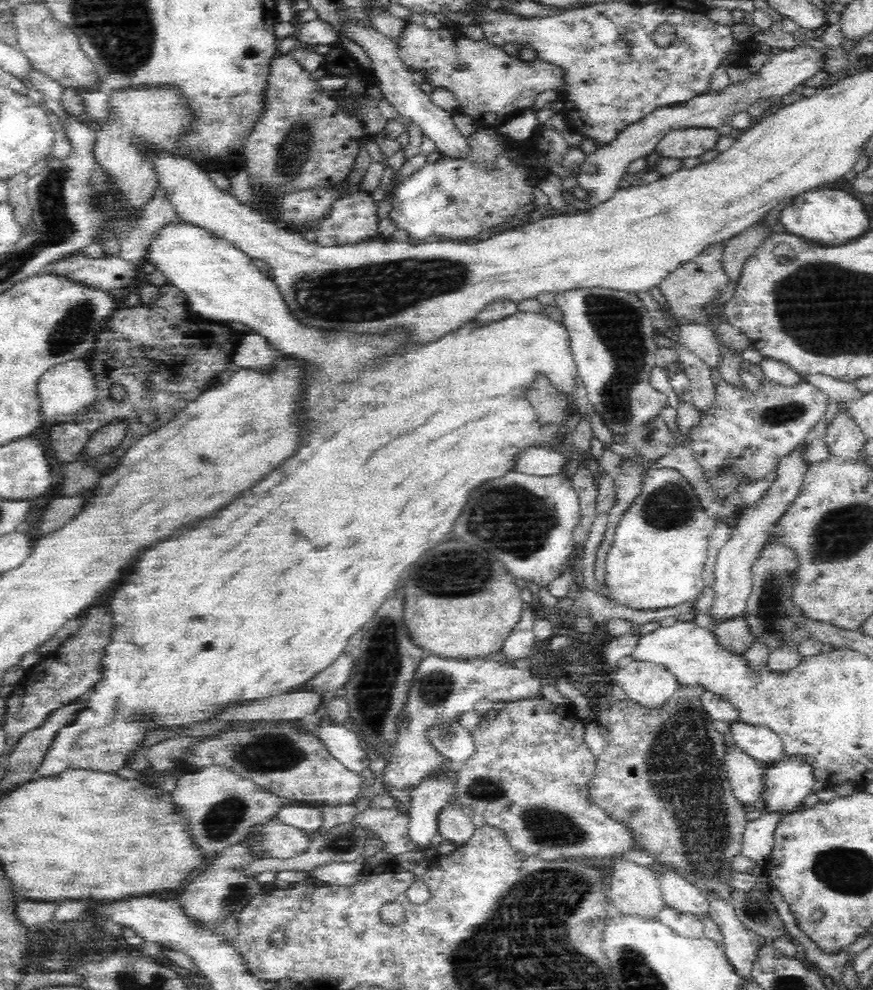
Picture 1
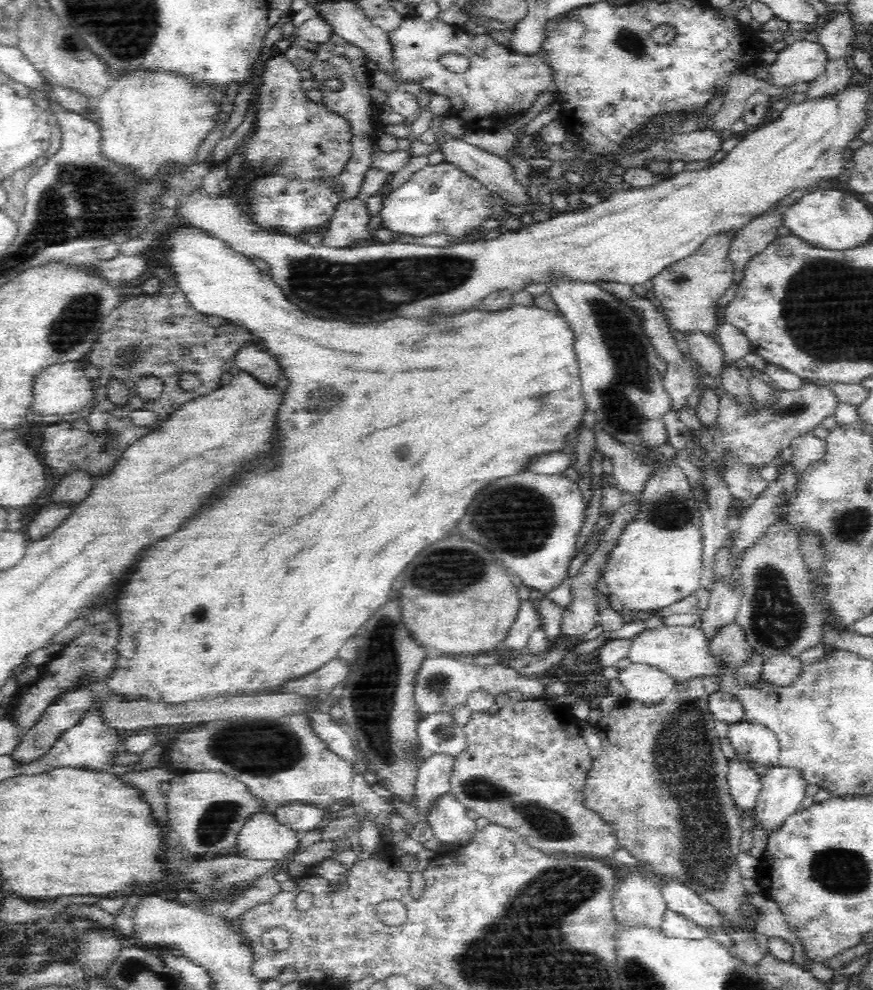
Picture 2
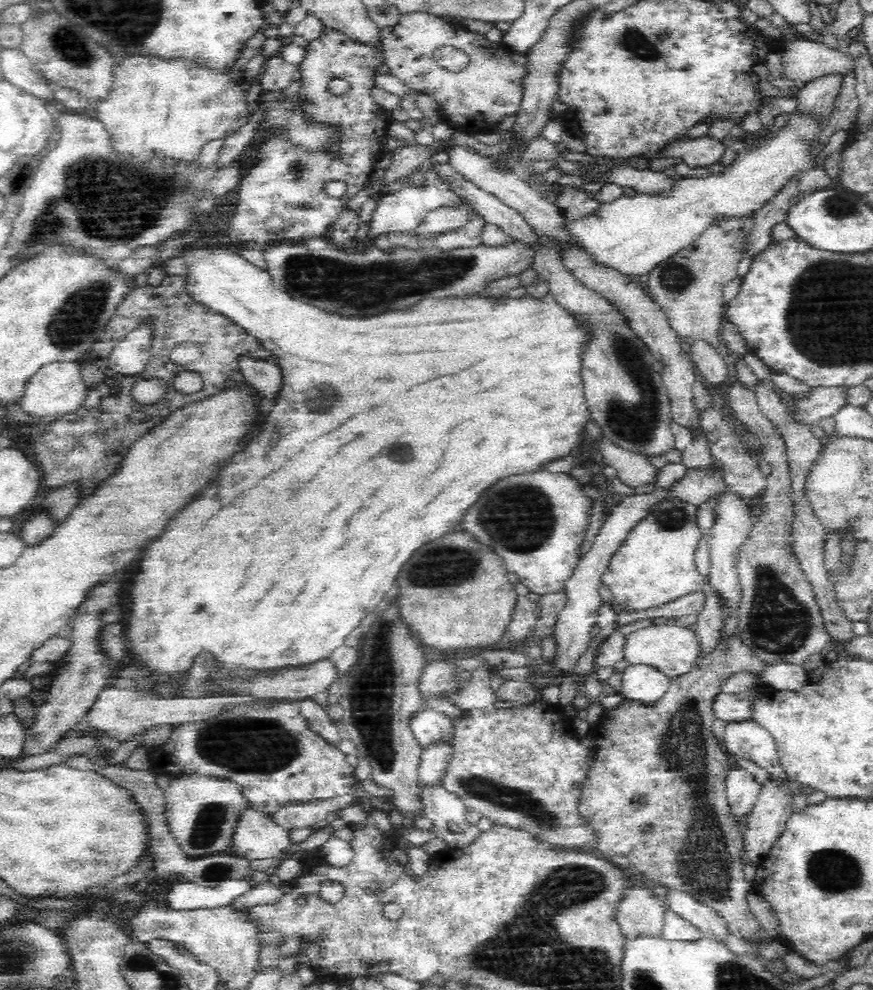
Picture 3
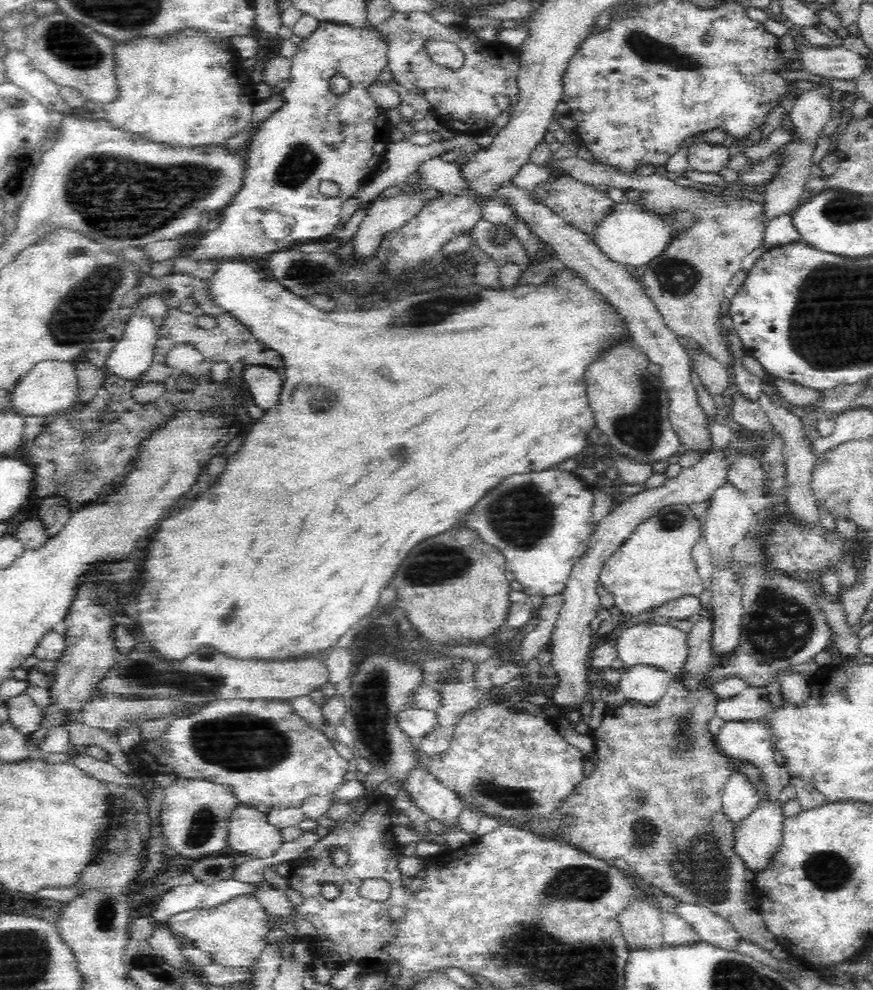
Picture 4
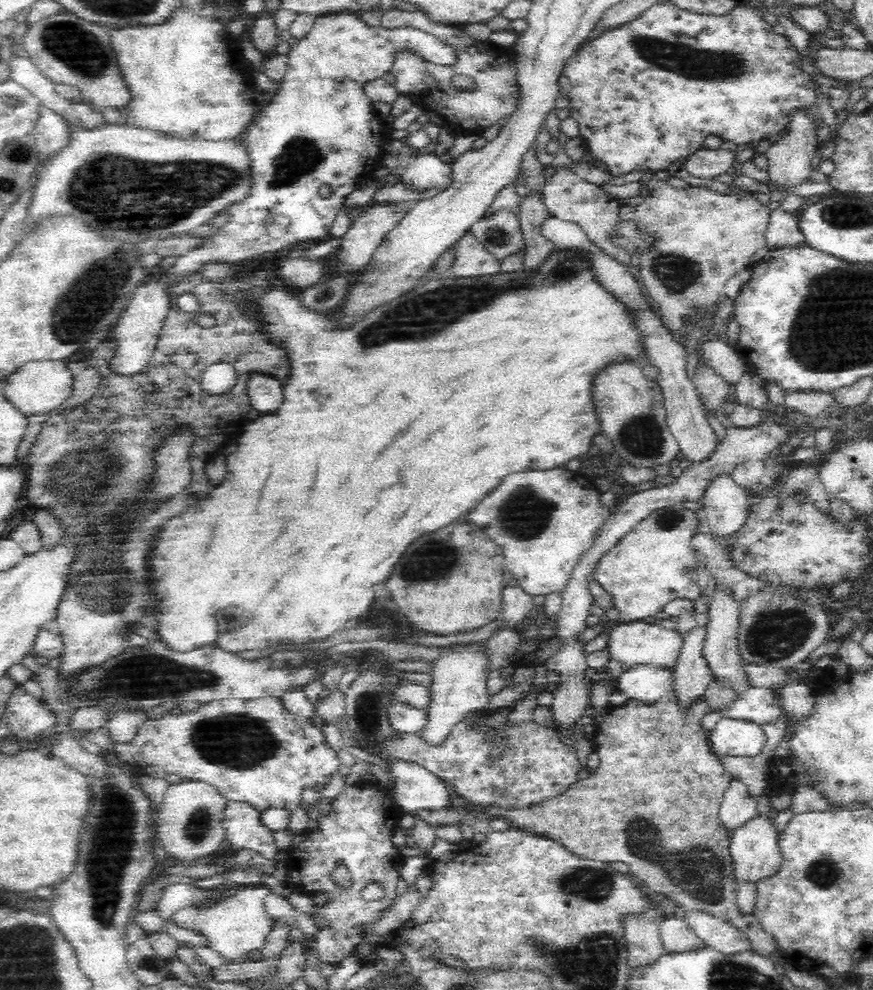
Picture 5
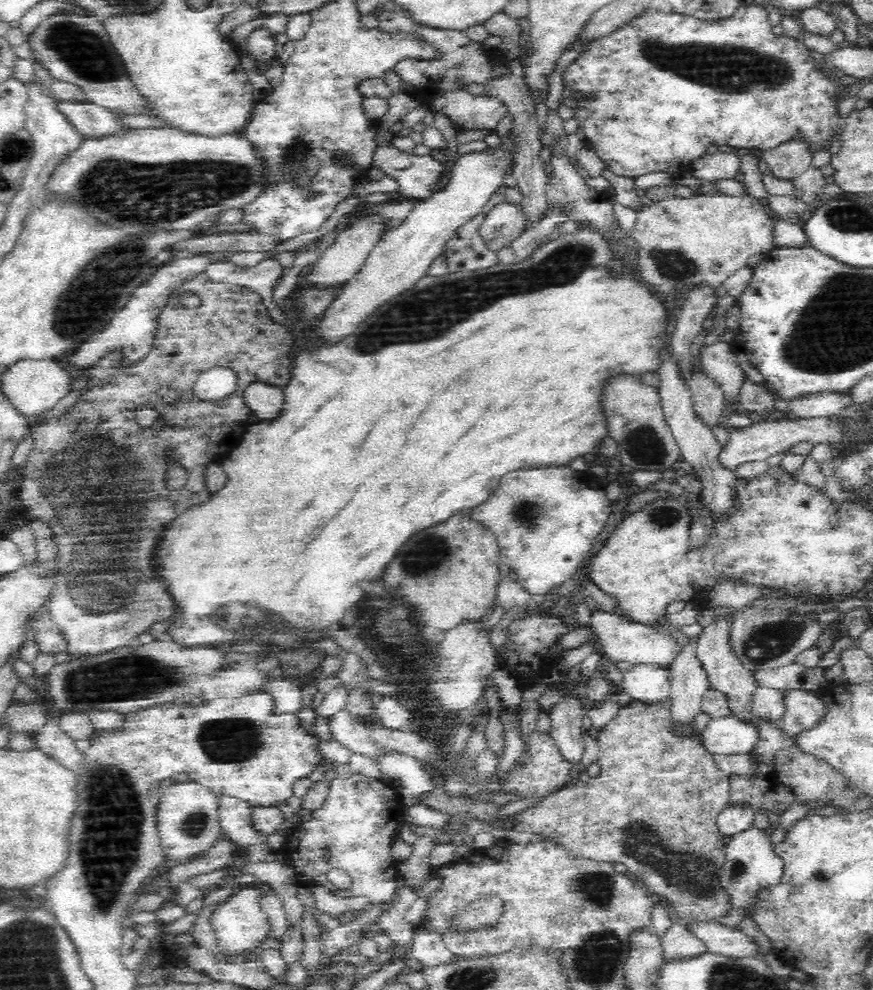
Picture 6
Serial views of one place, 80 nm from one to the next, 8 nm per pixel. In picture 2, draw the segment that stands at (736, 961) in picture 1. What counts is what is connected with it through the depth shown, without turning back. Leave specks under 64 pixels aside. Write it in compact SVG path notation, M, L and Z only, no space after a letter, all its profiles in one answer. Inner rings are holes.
M725 920L723 930L726 930L726 933L732 939L732 948L729 949L730 952L744 959L746 963L756 964L762 958L772 955L770 942L766 935L759 937L754 932L745 932L744 930L740 930L739 934L736 934L736 931L730 931L731 928L727 928Z

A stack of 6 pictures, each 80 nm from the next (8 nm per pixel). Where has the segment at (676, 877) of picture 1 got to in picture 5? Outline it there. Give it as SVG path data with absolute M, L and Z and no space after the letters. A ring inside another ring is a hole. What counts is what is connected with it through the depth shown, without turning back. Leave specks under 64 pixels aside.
M690 910L685 920L708 948L724 954L748 952L752 943L730 921L712 918L707 912Z

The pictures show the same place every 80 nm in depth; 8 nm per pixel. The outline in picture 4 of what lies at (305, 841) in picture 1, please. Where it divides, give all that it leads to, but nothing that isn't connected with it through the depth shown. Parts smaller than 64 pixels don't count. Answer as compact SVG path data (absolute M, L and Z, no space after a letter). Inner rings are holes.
M238 803L227 824L229 853L248 853L254 858L270 858L284 842L281 830L266 822L266 813Z

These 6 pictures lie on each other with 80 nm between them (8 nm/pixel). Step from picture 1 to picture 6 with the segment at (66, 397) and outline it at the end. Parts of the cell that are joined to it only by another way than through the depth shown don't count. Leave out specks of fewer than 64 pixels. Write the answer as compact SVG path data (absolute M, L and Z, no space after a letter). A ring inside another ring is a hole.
M18 359L10 363L1 374L1 390L5 398L25 418L38 416L50 410L70 390L71 380L67 369L54 359Z

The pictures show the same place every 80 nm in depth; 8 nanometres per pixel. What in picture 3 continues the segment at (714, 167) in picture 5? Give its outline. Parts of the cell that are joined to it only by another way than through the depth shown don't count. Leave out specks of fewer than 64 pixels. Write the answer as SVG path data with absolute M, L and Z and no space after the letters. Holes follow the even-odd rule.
M705 135L699 138L684 138L676 145L670 146L663 157L682 158L691 169L704 169L718 164L725 156L726 149L720 140Z

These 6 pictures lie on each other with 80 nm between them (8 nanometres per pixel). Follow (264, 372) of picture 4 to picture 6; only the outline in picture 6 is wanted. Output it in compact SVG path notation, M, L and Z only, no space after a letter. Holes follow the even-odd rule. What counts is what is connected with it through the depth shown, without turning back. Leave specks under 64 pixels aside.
M264 382L253 384L242 394L246 406L251 410L253 420L274 420L282 412L285 394L282 389L266 385Z

